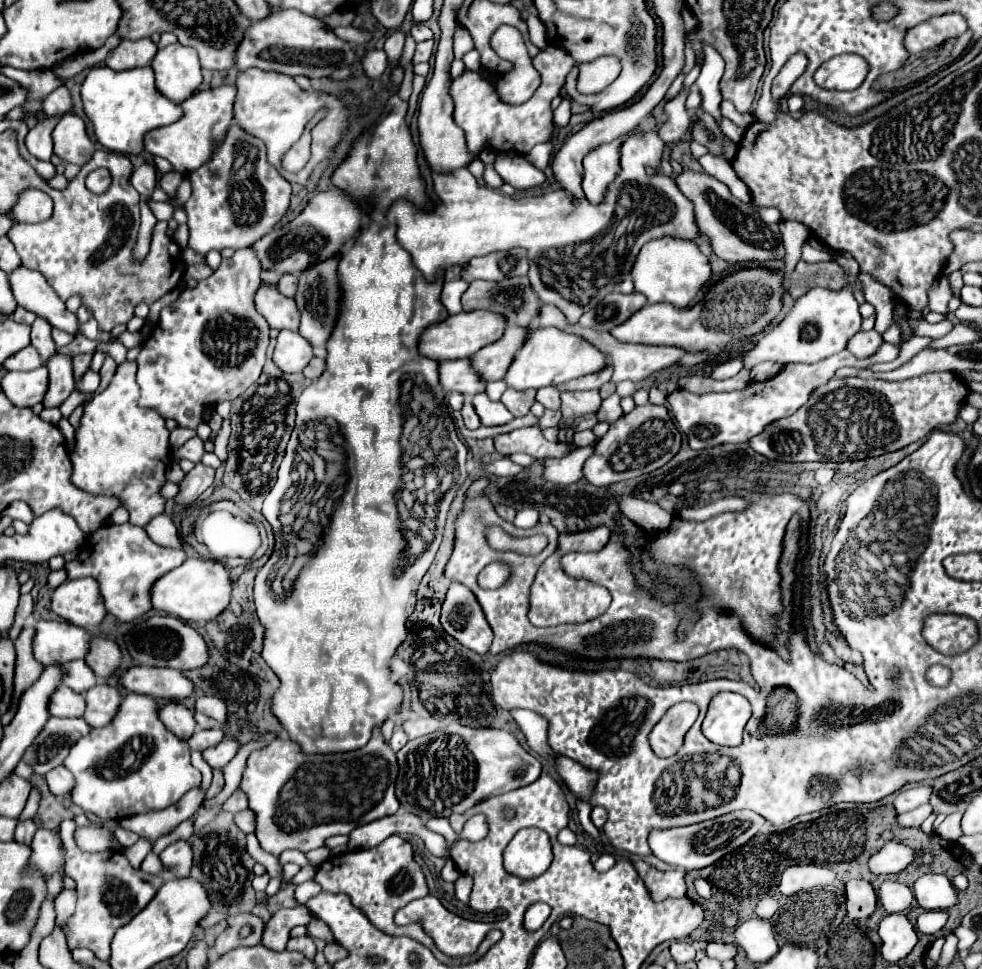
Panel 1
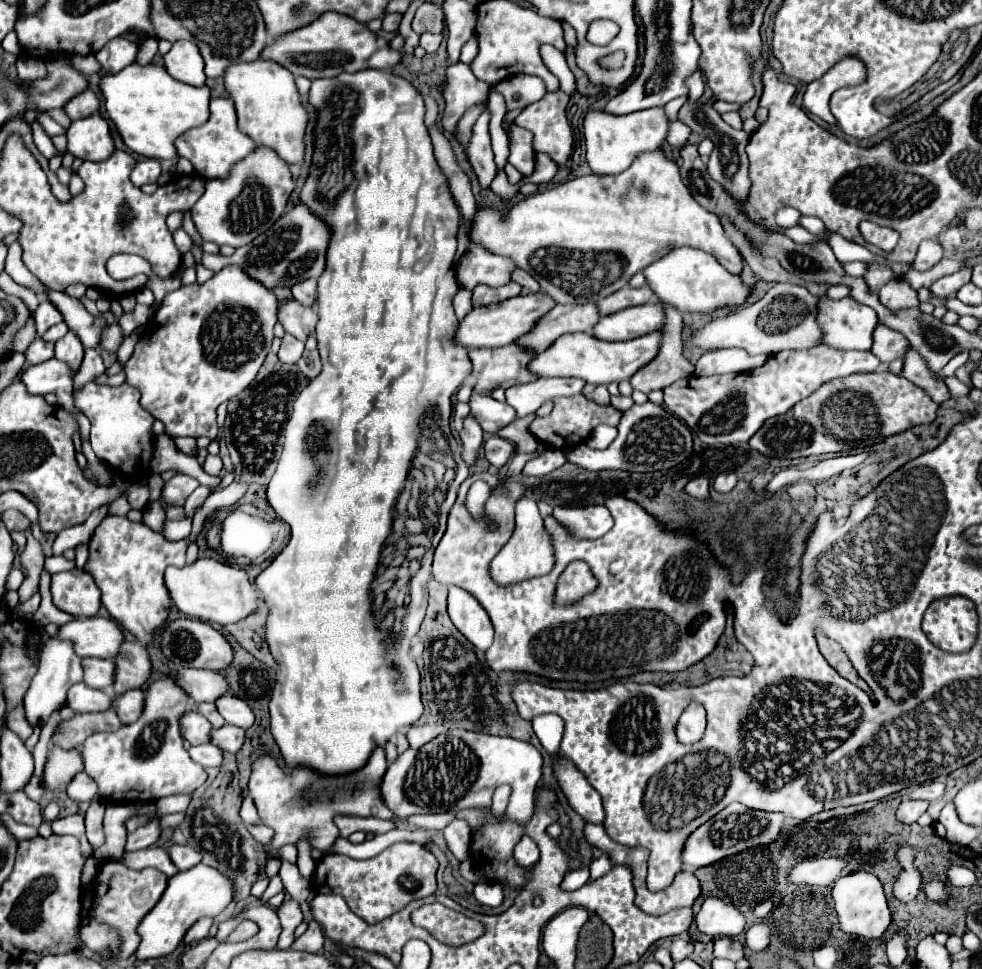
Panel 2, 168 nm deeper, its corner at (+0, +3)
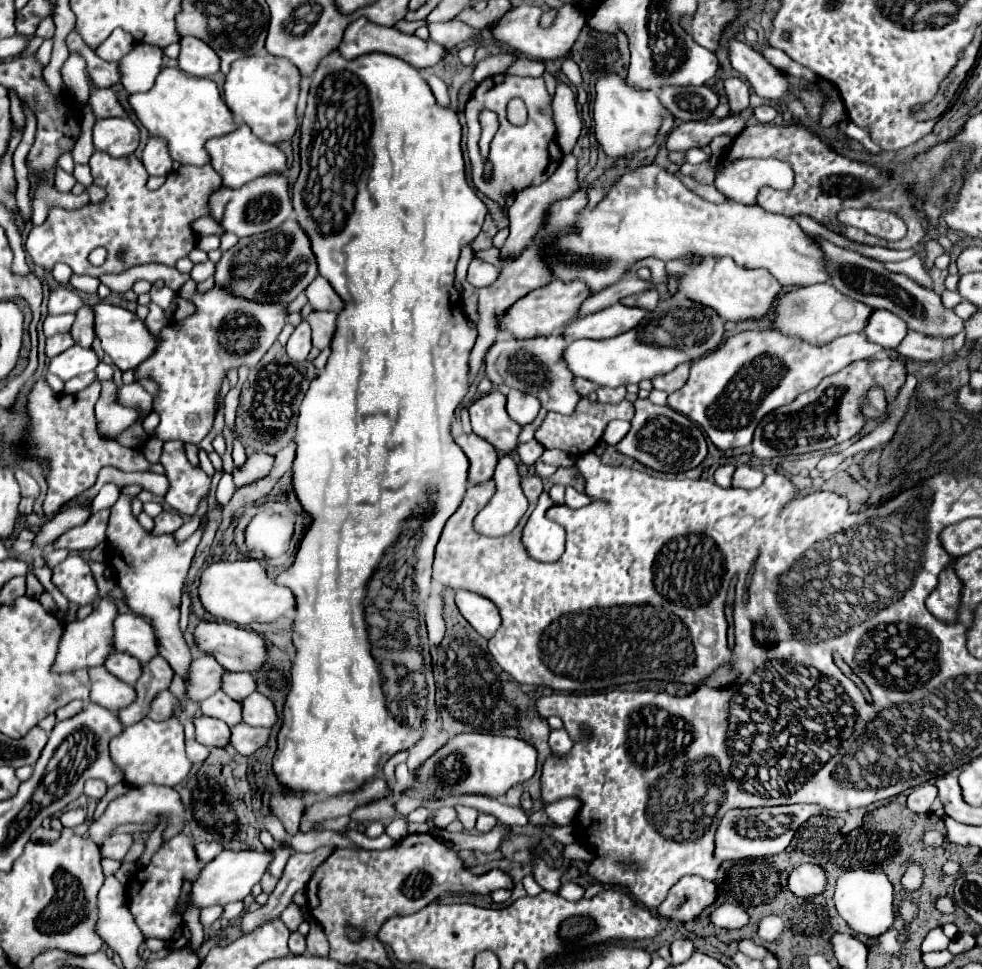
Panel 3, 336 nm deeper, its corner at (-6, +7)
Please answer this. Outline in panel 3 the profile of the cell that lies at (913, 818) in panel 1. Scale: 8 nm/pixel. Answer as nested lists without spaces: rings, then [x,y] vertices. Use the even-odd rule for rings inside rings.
[[[921,784],[913,788],[913,792],[907,796],[907,806],[915,814],[925,814],[929,812],[935,796],[937,796],[937,788],[933,784]]]

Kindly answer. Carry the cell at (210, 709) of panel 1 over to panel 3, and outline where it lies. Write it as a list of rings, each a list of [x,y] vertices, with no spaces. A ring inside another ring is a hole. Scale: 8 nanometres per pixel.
[[[253,692],[245,700],[241,700],[241,714],[243,722],[249,726],[271,728],[277,722],[277,712],[273,708],[273,702],[259,692]]]

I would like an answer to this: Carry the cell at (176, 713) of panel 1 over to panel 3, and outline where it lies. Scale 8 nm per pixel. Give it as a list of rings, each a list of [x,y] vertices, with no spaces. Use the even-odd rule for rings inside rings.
[[[199,716],[195,718],[195,738],[197,742],[205,744],[205,746],[227,746],[229,744],[229,726],[217,718],[209,718],[209,716]]]

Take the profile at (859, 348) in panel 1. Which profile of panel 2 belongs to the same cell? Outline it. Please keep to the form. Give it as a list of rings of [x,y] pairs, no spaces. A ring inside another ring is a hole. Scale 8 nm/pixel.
[[[879,324],[873,336],[873,354],[883,362],[889,364],[897,358],[903,358],[905,352],[909,350],[909,342],[903,334],[887,328],[885,324]]]

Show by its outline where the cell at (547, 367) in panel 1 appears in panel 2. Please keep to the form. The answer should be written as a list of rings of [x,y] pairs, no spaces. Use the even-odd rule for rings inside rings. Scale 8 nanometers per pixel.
[[[579,332],[579,334],[565,334],[561,338],[557,338],[553,342],[551,348],[547,348],[545,352],[537,354],[529,368],[531,372],[535,372],[537,376],[549,378],[549,376],[575,376],[585,380],[587,384],[595,384],[595,386],[607,386],[611,382],[623,382],[629,380],[633,374],[637,374],[643,366],[647,366],[659,352],[663,340],[663,332],[651,332],[633,340],[625,340],[625,342],[605,342],[605,340],[597,340],[591,334]]]

